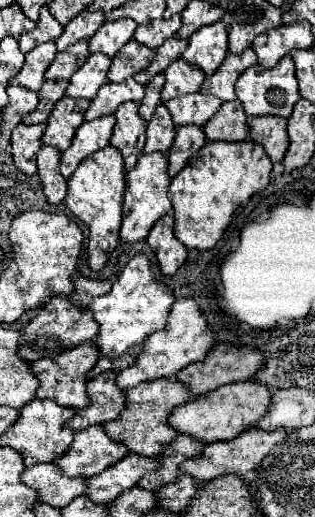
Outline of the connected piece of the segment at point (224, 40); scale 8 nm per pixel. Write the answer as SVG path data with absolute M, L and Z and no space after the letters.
M217 21L213 25L205 25L197 29L189 37L189 47L183 51L183 59L197 65L205 71L205 75L213 75L217 67L229 53L229 33L227 27Z

